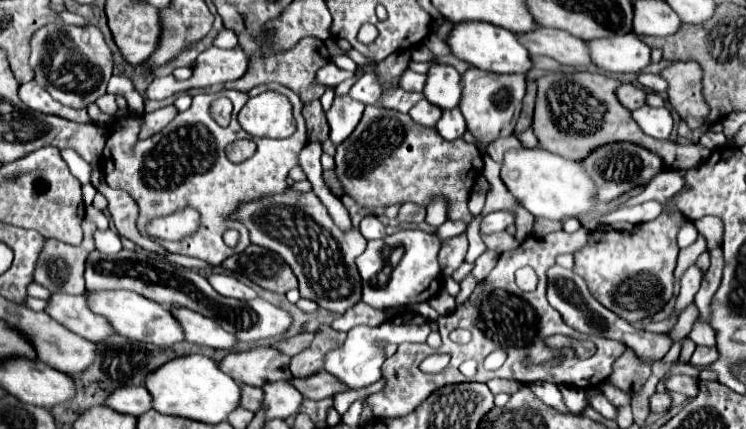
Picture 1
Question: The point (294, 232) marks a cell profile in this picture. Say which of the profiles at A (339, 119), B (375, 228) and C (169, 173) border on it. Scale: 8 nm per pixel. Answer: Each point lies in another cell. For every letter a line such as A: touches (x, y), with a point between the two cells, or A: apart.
A: apart
B: touches (362, 234)
C: touches (248, 201)

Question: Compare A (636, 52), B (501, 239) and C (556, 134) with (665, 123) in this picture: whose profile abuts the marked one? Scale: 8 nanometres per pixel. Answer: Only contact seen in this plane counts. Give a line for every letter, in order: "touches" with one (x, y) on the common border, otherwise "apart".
A: apart
B: apart
C: touches (642, 130)

